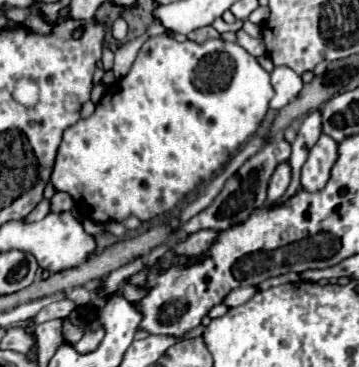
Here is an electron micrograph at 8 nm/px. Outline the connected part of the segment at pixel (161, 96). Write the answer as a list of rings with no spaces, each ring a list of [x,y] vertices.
[[[153,36],[141,46],[127,76],[107,88],[95,112],[65,130],[51,184],[71,194],[77,212],[93,222],[123,222],[127,216],[151,220],[171,210],[201,180],[209,180],[233,150],[255,134],[271,98],[269,74],[237,42],[207,40],[197,44],[193,40],[179,42],[169,36]]]

